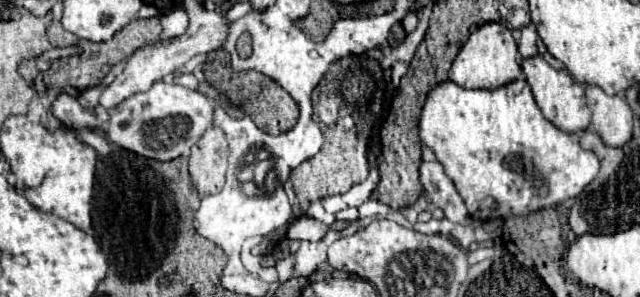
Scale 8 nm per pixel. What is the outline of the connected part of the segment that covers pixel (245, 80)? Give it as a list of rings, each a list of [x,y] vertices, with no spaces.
[[[213,51],[207,55],[207,61],[203,63],[205,79],[211,87],[215,87],[219,93],[227,95],[233,105],[243,109],[249,117],[255,121],[259,119],[259,129],[269,135],[279,135],[285,131],[291,131],[299,117],[299,107],[293,101],[293,97],[271,77],[257,73],[257,71],[233,71],[231,69],[231,57],[227,51]]]

